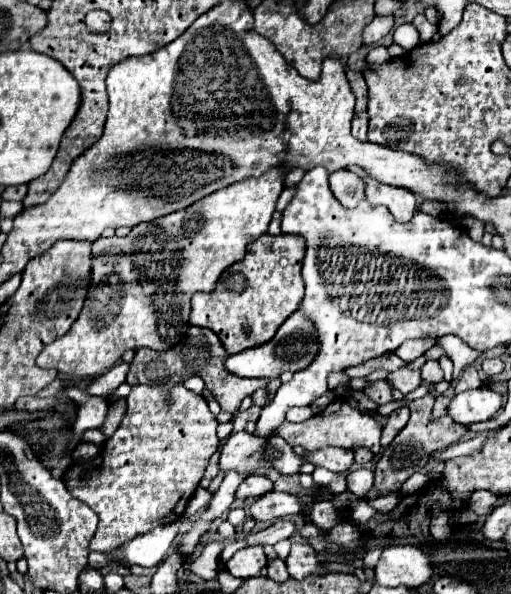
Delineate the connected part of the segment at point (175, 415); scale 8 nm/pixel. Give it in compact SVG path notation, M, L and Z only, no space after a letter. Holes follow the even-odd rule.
M181 384L171 386L167 394L163 386L133 386L131 394L127 396L127 412L123 416L123 422L117 432L103 444L99 456L85 464L79 462L79 466L69 468L63 476L63 482L73 492L73 496L89 504L99 516L99 528L91 540L91 550L113 550L133 540L135 536L149 532L155 526L171 524L173 520L183 516L189 498L203 478L209 458L219 448L219 440L215 434L217 424L219 422L215 414L211 414L207 402ZM91 464L101 466L91 470Z

